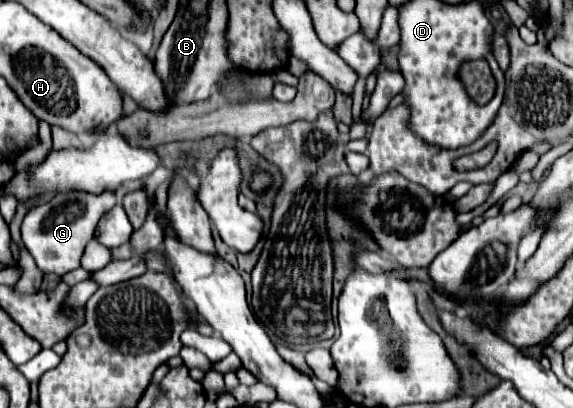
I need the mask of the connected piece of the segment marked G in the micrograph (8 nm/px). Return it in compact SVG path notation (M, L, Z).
M66 191L56 193L54 199L40 205L28 213L20 227L20 237L28 253L34 257L42 273L56 273L58 277L66 275L80 267L80 257L94 235L94 227L108 209L116 205L116 195L112 191L102 191L98 195L86 191Z

